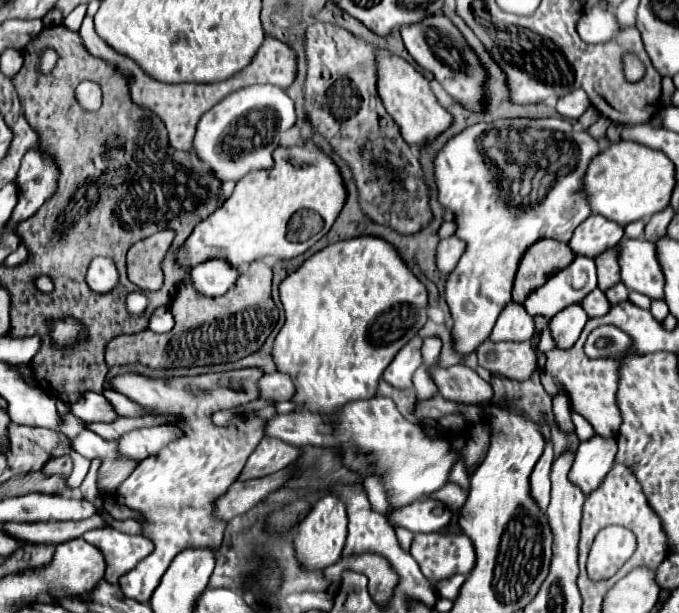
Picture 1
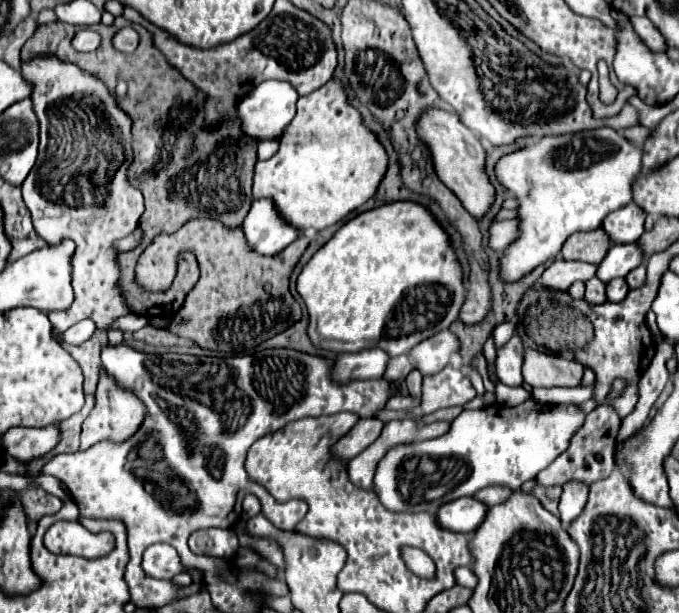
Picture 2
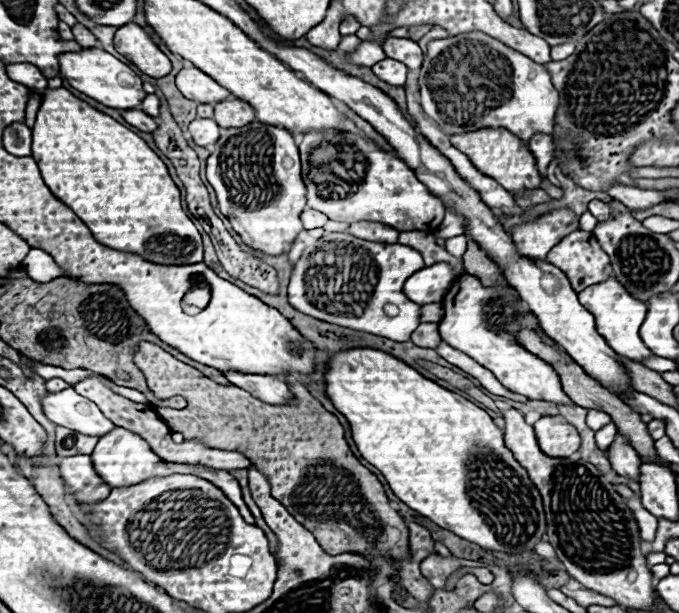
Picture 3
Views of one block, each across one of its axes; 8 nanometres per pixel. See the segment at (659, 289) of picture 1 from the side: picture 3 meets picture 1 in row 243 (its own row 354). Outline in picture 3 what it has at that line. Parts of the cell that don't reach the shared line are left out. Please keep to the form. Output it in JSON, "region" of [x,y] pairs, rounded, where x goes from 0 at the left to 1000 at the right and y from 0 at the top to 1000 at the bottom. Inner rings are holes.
{"region":[[[898,454],[887,463],[875,463],[869,470],[860,470],[851,480],[851,486],[854,486],[854,496],[878,515],[881,542],[892,551],[892,558],[913,581],[922,581],[922,584],[937,587],[937,591],[946,591],[948,584],[960,581],[960,574],[951,568],[951,561],[940,548],[940,535],[943,535],[943,529],[948,525],[948,515],[951,515],[951,493],[934,489],[934,483],[928,483],[922,476],[922,470],[916,470],[916,463],[910,463],[910,457]]]}

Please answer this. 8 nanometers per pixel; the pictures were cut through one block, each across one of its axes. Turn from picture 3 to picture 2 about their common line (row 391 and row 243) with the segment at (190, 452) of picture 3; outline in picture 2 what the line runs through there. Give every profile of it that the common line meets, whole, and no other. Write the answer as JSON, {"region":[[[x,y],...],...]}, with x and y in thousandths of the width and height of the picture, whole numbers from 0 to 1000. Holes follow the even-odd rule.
{"region":[[[56,91],[56,95],[44,98],[44,101],[35,101],[35,104],[32,104],[32,124],[35,124],[35,131],[44,134],[44,140],[47,140],[47,153],[44,153],[47,179],[50,179],[50,186],[53,186],[53,192],[56,192],[56,202],[59,202],[59,248],[56,248],[56,261],[53,261],[53,268],[50,268],[50,277],[44,277],[38,297],[32,300],[32,320],[35,320],[35,330],[38,330],[41,343],[44,343],[44,349],[47,349],[50,375],[53,375],[53,382],[56,382],[59,388],[65,388],[74,401],[82,401],[85,395],[91,395],[91,392],[97,392],[97,388],[103,388],[103,392],[112,395],[112,408],[109,408],[106,424],[103,424],[103,427],[106,427],[106,470],[109,470],[112,489],[109,489],[109,496],[103,499],[103,506],[71,509],[71,522],[77,525],[77,535],[82,535],[82,538],[88,538],[88,542],[100,538],[103,532],[109,532],[112,525],[121,525],[121,522],[127,522],[127,519],[135,522],[144,535],[150,535],[150,532],[159,532],[168,519],[174,519],[174,515],[191,509],[191,506],[183,499],[183,489],[180,489],[180,483],[177,483],[177,473],[171,470],[171,460],[174,460],[174,434],[171,434],[171,427],[168,427],[171,408],[165,408],[165,395],[171,395],[171,392],[177,392],[177,388],[194,382],[194,378],[200,375],[203,356],[206,356],[209,346],[212,346],[209,316],[206,316],[203,310],[197,310],[197,307],[189,300],[189,294],[186,294],[186,277],[189,277],[191,258],[194,258],[194,245],[191,245],[191,235],[194,235],[191,192],[186,192],[186,186],[180,186],[180,179],[177,179],[174,170],[171,170],[171,160],[159,150],[159,144],[156,144],[150,134],[144,134],[144,127],[138,127],[138,124],[133,124],[133,121],[115,114],[115,108],[100,104],[100,101],[91,101],[91,98],[80,95],[80,91]]]}

